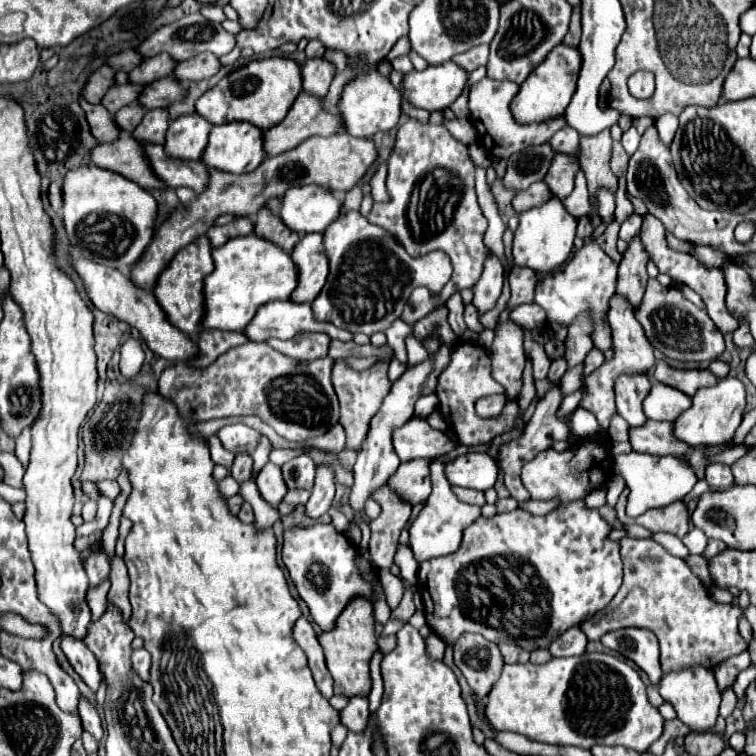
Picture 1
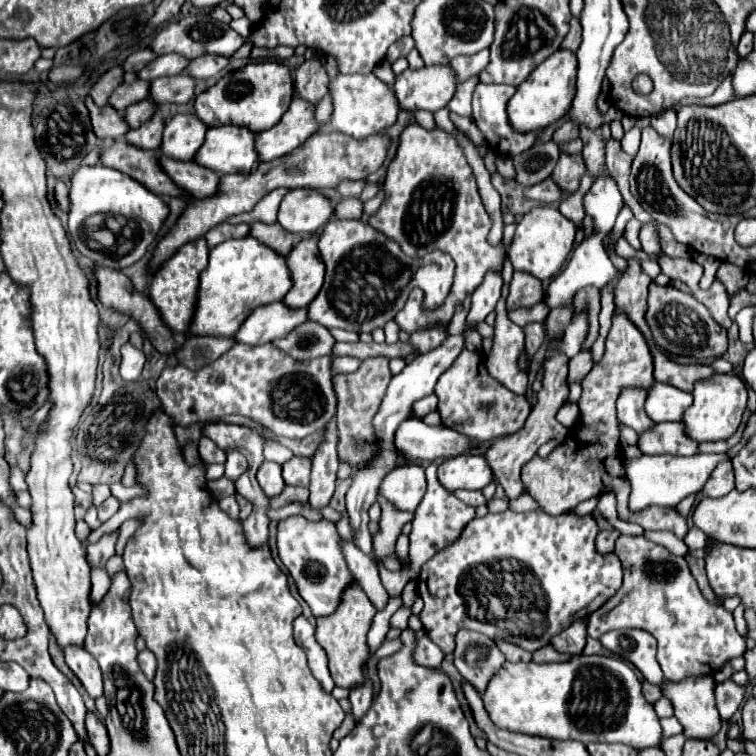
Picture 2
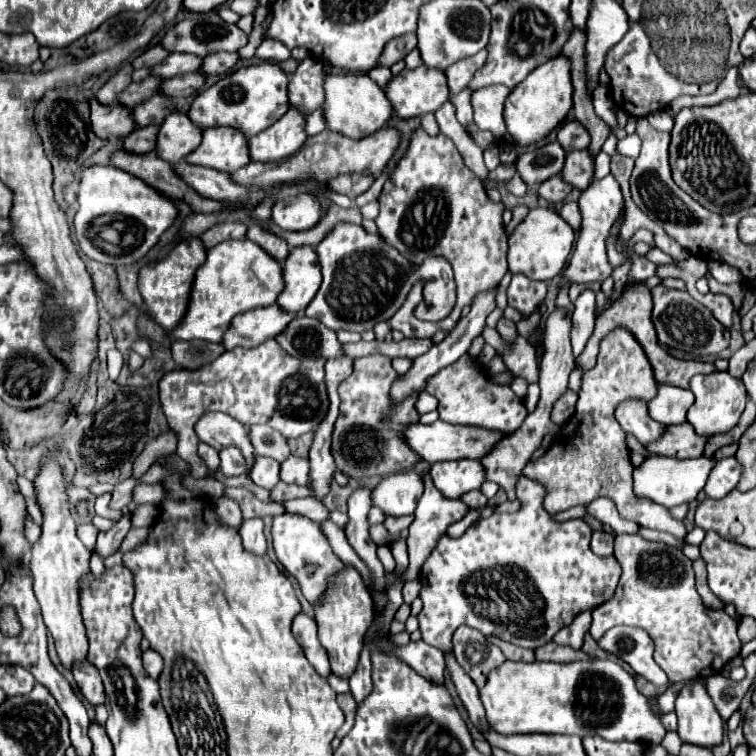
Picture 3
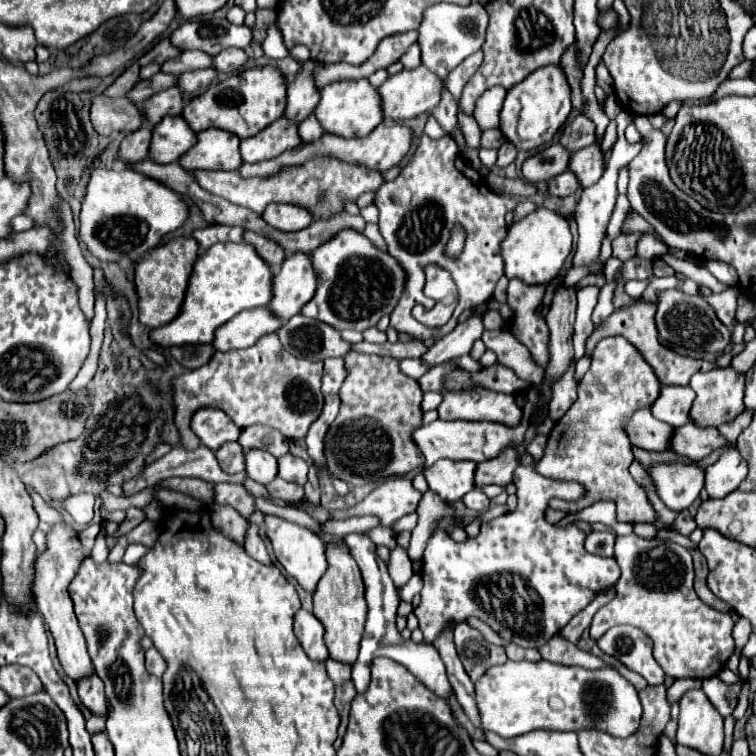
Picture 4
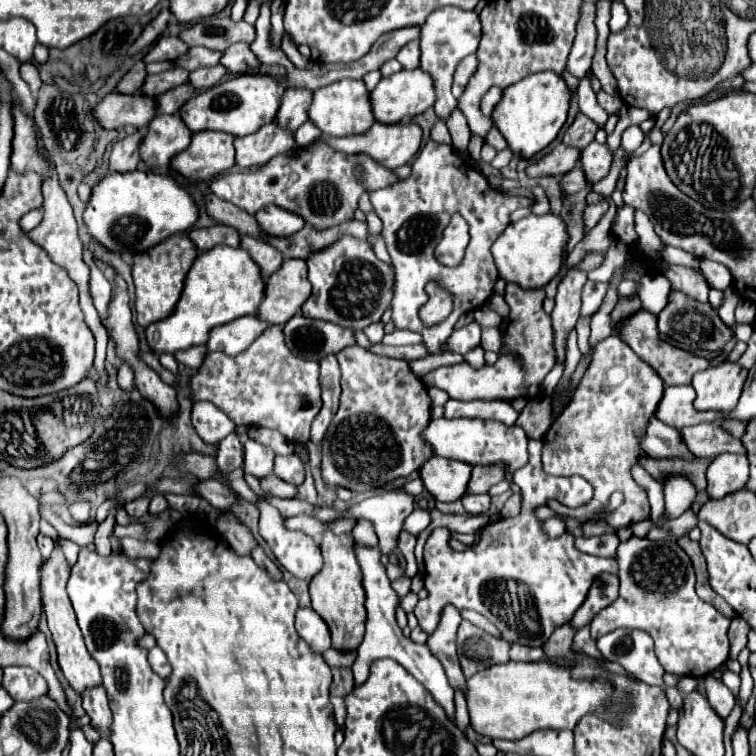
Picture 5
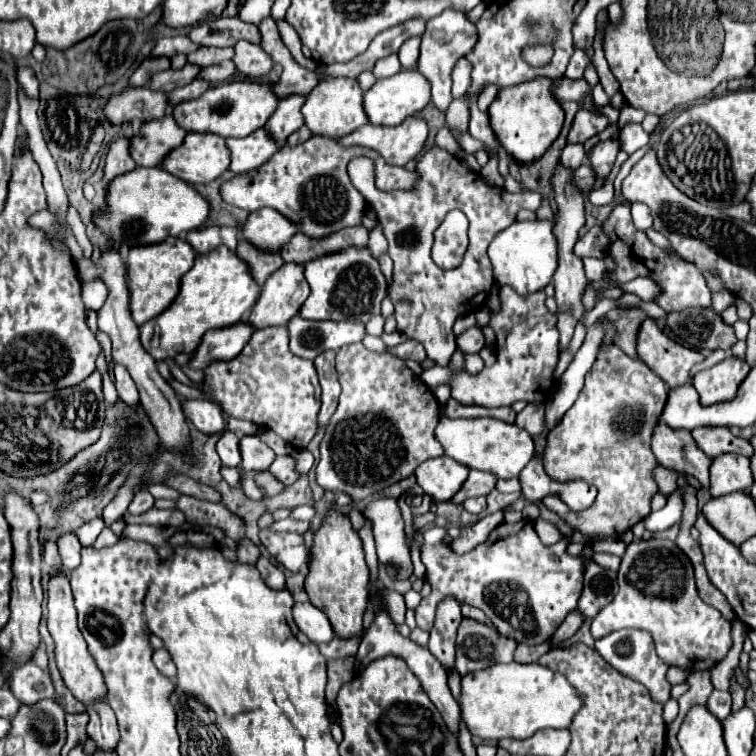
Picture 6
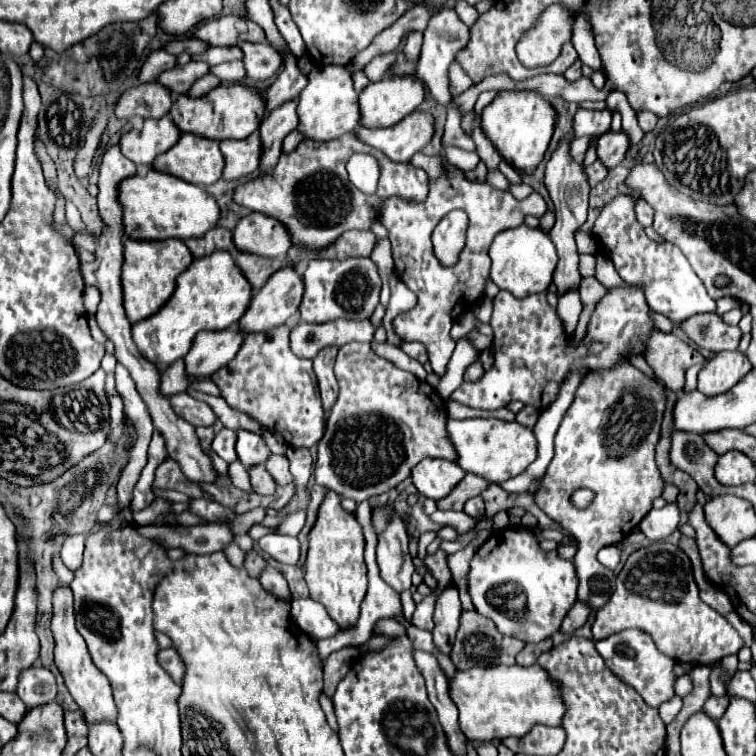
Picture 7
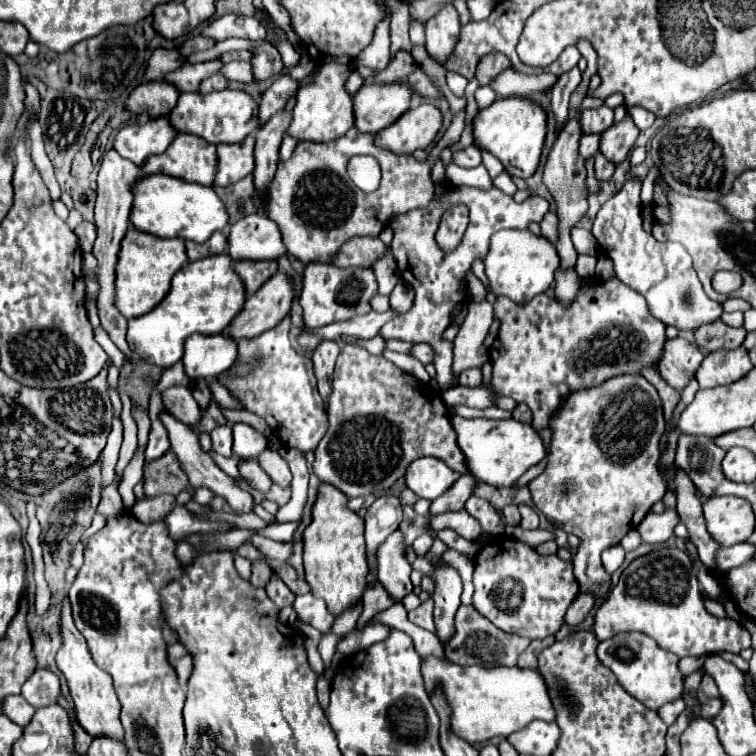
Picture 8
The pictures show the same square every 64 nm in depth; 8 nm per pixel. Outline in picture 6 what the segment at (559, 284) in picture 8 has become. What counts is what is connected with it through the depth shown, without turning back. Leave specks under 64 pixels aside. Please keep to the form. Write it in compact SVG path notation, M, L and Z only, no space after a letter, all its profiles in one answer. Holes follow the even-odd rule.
M560 314L558 330L560 330L560 348L562 350L568 350L570 340L574 336L574 328L576 328L576 318L570 314Z

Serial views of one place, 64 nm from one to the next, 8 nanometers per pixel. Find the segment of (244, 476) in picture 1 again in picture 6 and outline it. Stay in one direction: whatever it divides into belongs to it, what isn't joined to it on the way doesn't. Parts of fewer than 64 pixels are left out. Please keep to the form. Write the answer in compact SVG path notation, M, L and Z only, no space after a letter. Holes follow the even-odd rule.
M226 432L220 436L218 444L216 444L216 450L220 454L220 460L222 460L222 466L228 466L228 468L238 468L240 466L240 450L238 450L238 442L240 442L240 436L236 432Z

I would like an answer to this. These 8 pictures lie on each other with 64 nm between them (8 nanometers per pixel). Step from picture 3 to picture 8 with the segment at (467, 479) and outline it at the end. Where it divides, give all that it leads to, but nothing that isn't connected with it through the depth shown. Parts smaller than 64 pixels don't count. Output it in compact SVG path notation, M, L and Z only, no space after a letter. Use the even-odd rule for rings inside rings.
M418 458L408 466L406 484L420 498L434 500L444 494L458 478L458 472L452 472L442 460L436 458Z

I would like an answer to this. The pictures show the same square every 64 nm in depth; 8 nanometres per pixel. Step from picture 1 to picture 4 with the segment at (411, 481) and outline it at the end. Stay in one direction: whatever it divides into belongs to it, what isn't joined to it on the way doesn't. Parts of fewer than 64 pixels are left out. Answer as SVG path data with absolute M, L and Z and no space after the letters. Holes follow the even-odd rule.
M398 476L382 481L362 502L346 510L331 512L332 520L348 517L361 517L366 514L374 514L382 520L384 526L392 526L398 518L410 514L416 510L418 502L422 498L422 492L418 492L412 486L410 478Z

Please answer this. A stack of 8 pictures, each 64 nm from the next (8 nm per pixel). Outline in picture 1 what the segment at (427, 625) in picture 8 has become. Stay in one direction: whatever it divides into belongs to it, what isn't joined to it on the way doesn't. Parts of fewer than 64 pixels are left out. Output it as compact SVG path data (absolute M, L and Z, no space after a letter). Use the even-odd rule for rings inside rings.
M580 500L580 502L570 502L570 504L562 504L562 506L558 506L554 512L550 512L550 514L546 514L546 516L532 516L532 514L528 514L528 512L524 512L524 510L514 510L514 512L506 512L506 514L496 514L496 516L492 516L492 518L484 518L484 516L480 516L472 526L468 526L466 530L464 530L464 538L462 538L462 544L460 544L460 548L458 548L458 552L454 552L454 554L448 554L448 556L440 556L440 558L432 558L432 560L428 560L428 562L422 562L420 564L420 570L418 570L418 592L422 594L422 600L424 600L424 608L426 608L426 620L428 620L428 626L438 634L438 636L442 636L446 642L456 642L456 638L460 638L460 634L466 634L466 632L476 632L476 634L482 634L486 640L490 640L490 642L496 642L496 644L500 644L500 642L512 642L512 644L516 644L516 646L520 646L520 648L524 648L524 650L528 650L528 652L532 652L532 650L536 650L536 648L548 648L550 646L550 642L552 640L556 640L560 634L564 634L568 628L572 628L572 626L578 626L578 624L582 624L586 618L590 618L592 614L596 614L598 610L602 610L604 606L608 606L608 602L616 596L616 592L618 592L618 588L622 586L622 560L620 560L620 542L616 542L616 540L610 540L608 538L608 534L610 534L610 530L612 530L612 526L598 514L598 510L594 510L594 508L586 508L586 504L584 504L584 500Z

